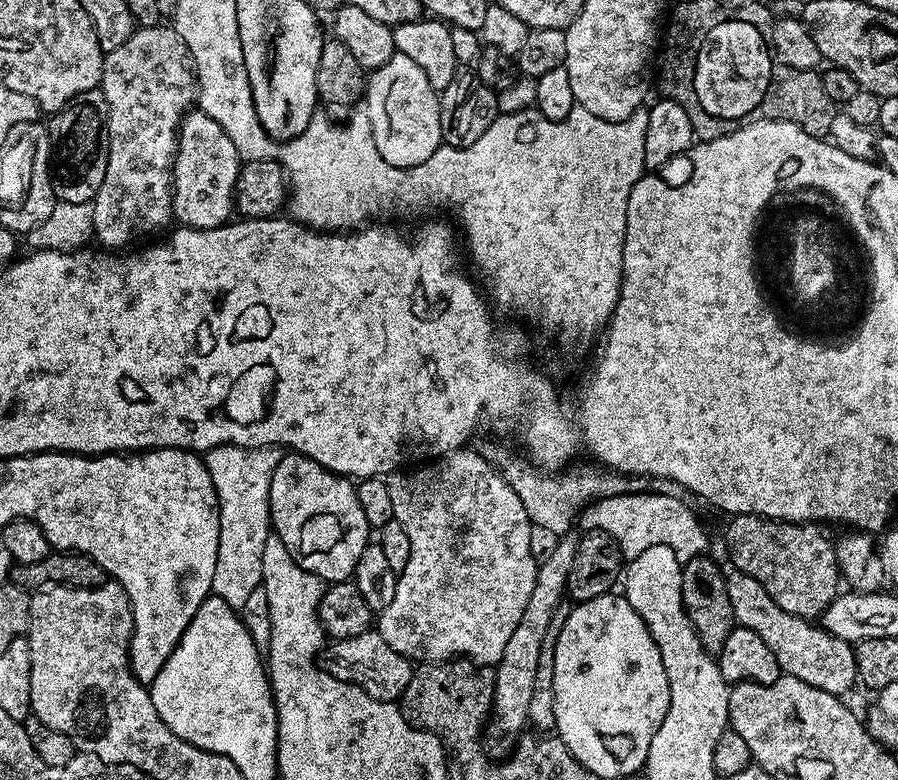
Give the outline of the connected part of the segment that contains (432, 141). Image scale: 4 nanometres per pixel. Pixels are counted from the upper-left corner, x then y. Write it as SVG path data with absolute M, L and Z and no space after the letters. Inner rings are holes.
M396 52L366 80L366 115L370 119L377 146L386 162L400 168L418 166L445 143L440 117L440 92L430 82L414 58Z

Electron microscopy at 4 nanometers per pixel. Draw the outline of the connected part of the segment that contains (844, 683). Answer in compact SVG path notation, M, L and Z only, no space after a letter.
M732 570L727 573L726 579L730 606L736 615L737 625L754 630L758 638L762 638L762 642L766 642L766 646L774 650L774 658L778 658L778 666L783 675L793 676L818 690L826 690L826 694L841 698L847 697L846 694L852 687L857 687L856 654L853 645L830 635L813 621L782 610L782 606L778 606L774 598L766 594L762 585L750 578L750 574Z

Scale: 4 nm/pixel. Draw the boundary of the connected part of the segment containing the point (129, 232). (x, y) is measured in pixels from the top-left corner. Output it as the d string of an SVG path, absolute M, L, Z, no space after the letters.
M137 27L132 36L109 51L104 58L104 73L100 76L99 87L108 103L110 150L106 162L106 178L102 178L102 186L92 202L92 231L95 239L100 239L104 243L101 245L108 250L124 250L132 246L127 244L132 244L151 232L163 233L174 220L172 164L176 160L176 137L181 120L188 115L197 99L198 85L186 42L182 42L175 27L164 27Z

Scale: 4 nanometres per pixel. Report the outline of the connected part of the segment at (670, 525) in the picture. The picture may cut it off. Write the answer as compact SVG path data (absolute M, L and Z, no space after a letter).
M648 493L618 495L591 501L581 509L578 526L585 532L610 534L629 561L653 546L669 546L681 566L707 551L708 538L684 500Z

